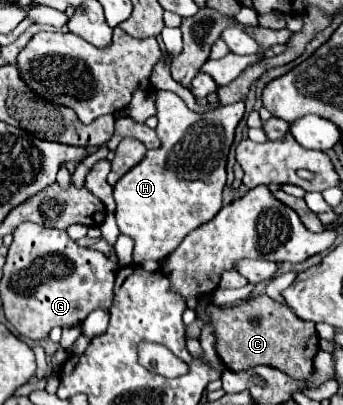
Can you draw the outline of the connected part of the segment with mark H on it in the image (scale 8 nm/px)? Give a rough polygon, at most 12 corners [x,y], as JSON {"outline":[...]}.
{"outline":[[158,91],[162,141],[114,185],[134,265],[222,209],[245,103]]}

